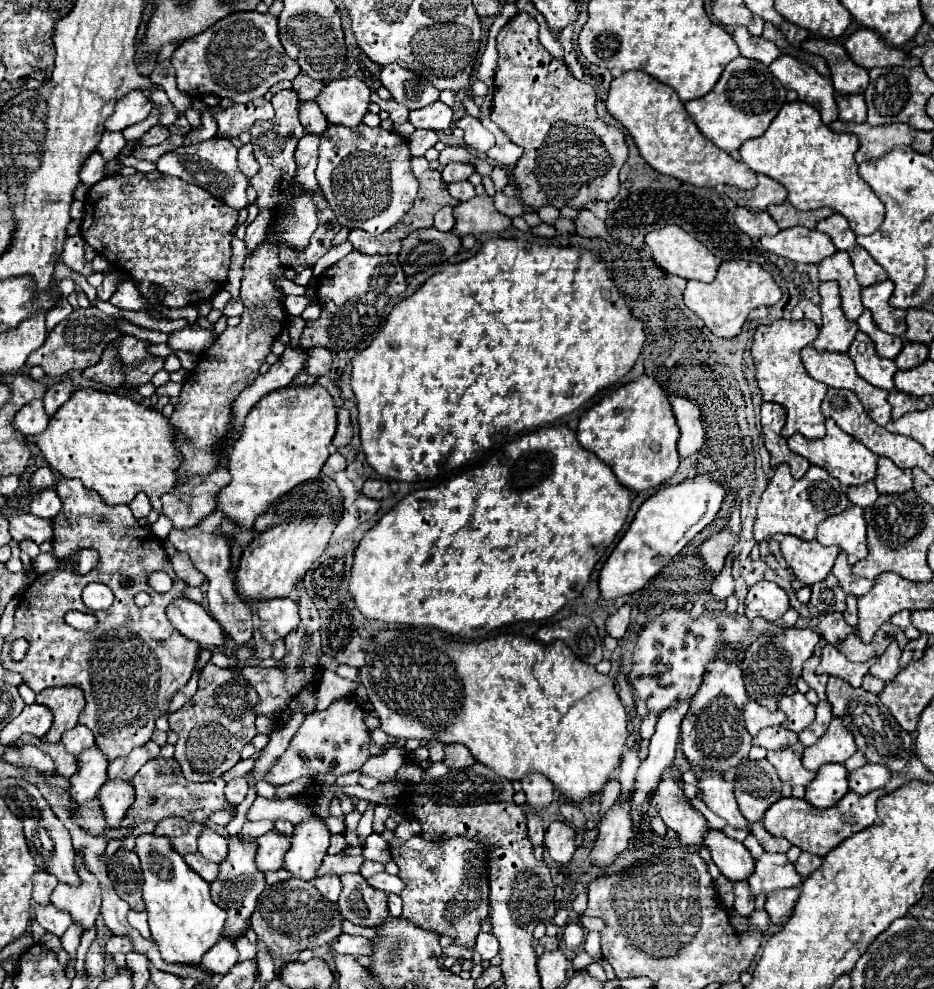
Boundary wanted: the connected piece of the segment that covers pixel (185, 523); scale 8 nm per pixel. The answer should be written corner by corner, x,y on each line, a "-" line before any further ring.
223,452
223,460
219,460
219,468
211,472
211,476
193,476
193,480
185,480
181,486
175,486
169,494
161,496
163,514
173,522
173,528
187,530
197,526
205,516
213,514
215,508
215,492
231,480
227,476
227,452

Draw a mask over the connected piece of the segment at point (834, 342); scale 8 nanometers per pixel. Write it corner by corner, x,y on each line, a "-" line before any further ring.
821,282
821,312
823,312
823,326
819,330
813,348
819,352
839,352
845,354
859,332
857,324
847,320
841,310
841,296
839,284
835,282

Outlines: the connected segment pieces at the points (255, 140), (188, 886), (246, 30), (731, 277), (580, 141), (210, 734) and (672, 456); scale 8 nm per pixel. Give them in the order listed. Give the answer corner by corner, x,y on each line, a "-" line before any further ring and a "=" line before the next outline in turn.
281,90
273,96
271,100
273,108
275,108
275,118
269,121
259,120
255,122
251,128
251,144
255,150
255,160
259,162
259,172
251,178
251,186
257,190
257,206
259,210
269,210
273,220
271,224
275,224
275,220
279,216
283,216
287,204
303,194
297,180
295,180
295,160
293,160
293,152
297,142
301,140
301,136
305,134
305,128
299,122
297,116
297,108
299,108
299,96
293,90
=
139,836
135,852
143,864
143,900
149,912
151,938
159,946
161,958
169,964
199,966
203,954
221,940
227,912
211,900
209,884
199,880
195,870
187,868
183,856
173,852
163,836
=
255,10
229,14
215,22
215,26
207,28
207,32
185,40
173,52
171,62
177,70
177,88
189,98
217,94
221,98
229,98
231,102
249,102
265,96
273,84
293,80
301,72
279,42
277,18
=
729,260
719,266
717,278
713,282
709,284
695,282
695,280
687,282
683,300
685,300
685,306
693,310
715,336
735,338
741,332
749,312
757,306
773,306
775,302
779,302
781,290
771,278
771,274
765,272
759,264
743,262
743,260
=
517,12
497,34
497,68
495,68
495,94
491,120
505,130
505,134
519,144
525,152
519,158
513,178
521,198
527,206
537,210
551,204
561,208
565,204
583,208
593,200
609,202
619,192
619,170
627,160
629,148
625,134
617,126
605,124
595,112
595,92
589,84
577,80
569,68
555,60
539,42
539,24
535,16
=
211,662
205,666
195,696
169,716
169,728
179,734
173,758
181,764
183,776
189,782
219,778
241,760
243,746
257,736
257,716
251,712
255,704
259,704
255,688
251,688
235,668
219,668
=
641,374
629,384
619,386
593,404
581,416
577,438
581,446
609,464
619,482
633,492
659,488
675,474
679,466
679,426
673,416
669,396
659,382
647,374

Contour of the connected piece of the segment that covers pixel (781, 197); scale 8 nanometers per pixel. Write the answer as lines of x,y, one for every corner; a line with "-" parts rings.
757,174
757,180
759,180
757,188
749,190
749,192
737,190
735,186
725,186
725,194
731,200
743,204
745,208
749,208
753,212
763,212
763,210
767,210
767,206
783,204
787,200
787,190
773,178

